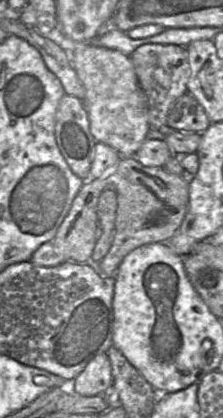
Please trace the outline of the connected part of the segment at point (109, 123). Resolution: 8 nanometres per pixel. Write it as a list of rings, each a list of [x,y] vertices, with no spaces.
[[[63,41],[70,61],[85,88],[83,105],[89,118],[89,129],[96,140],[115,149],[121,157],[133,156],[149,131],[147,98],[134,66],[119,50],[98,47],[88,42]]]

